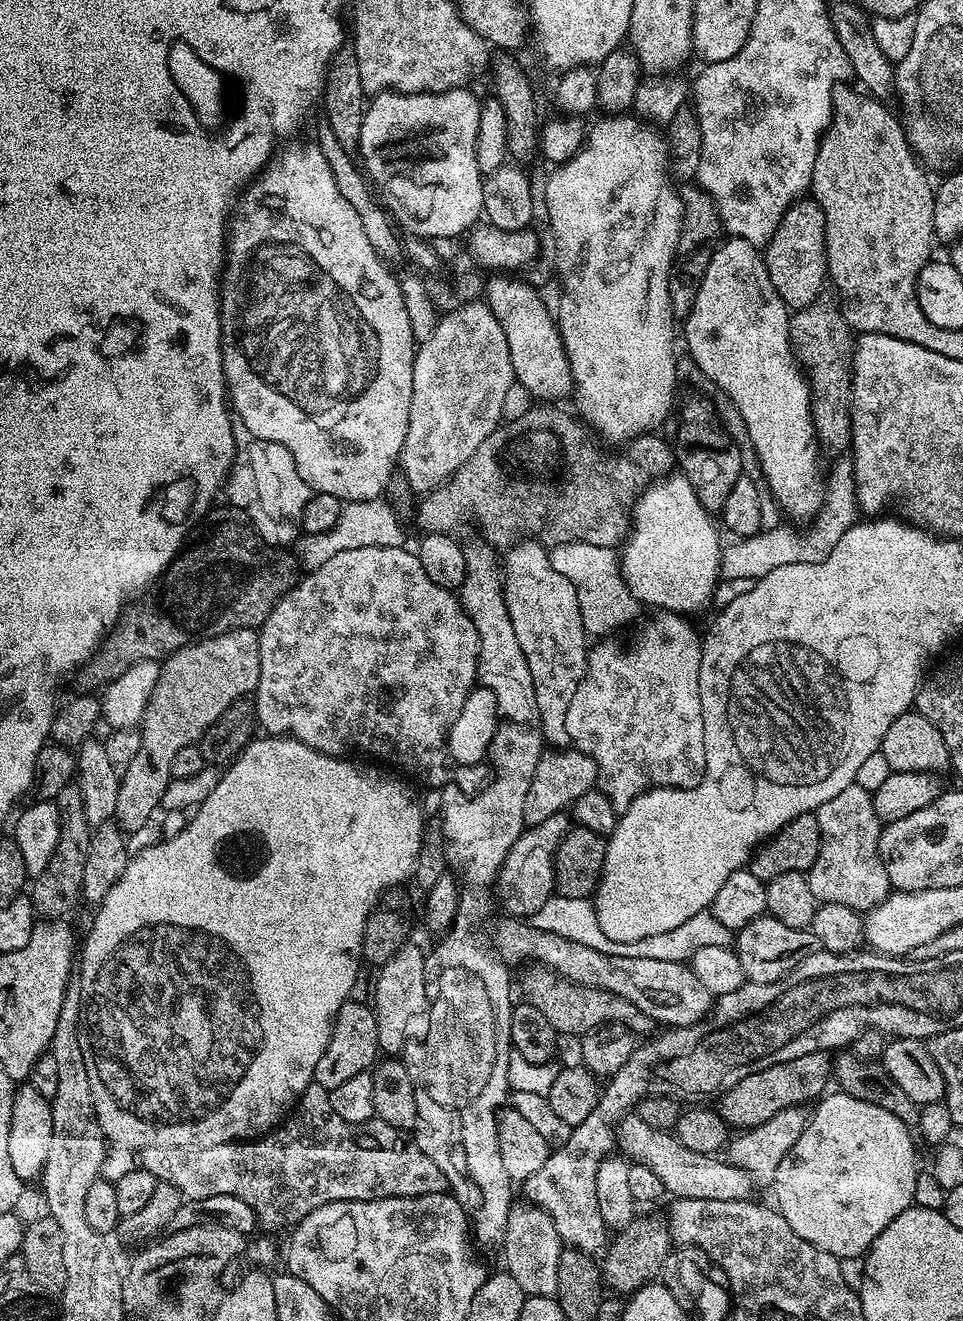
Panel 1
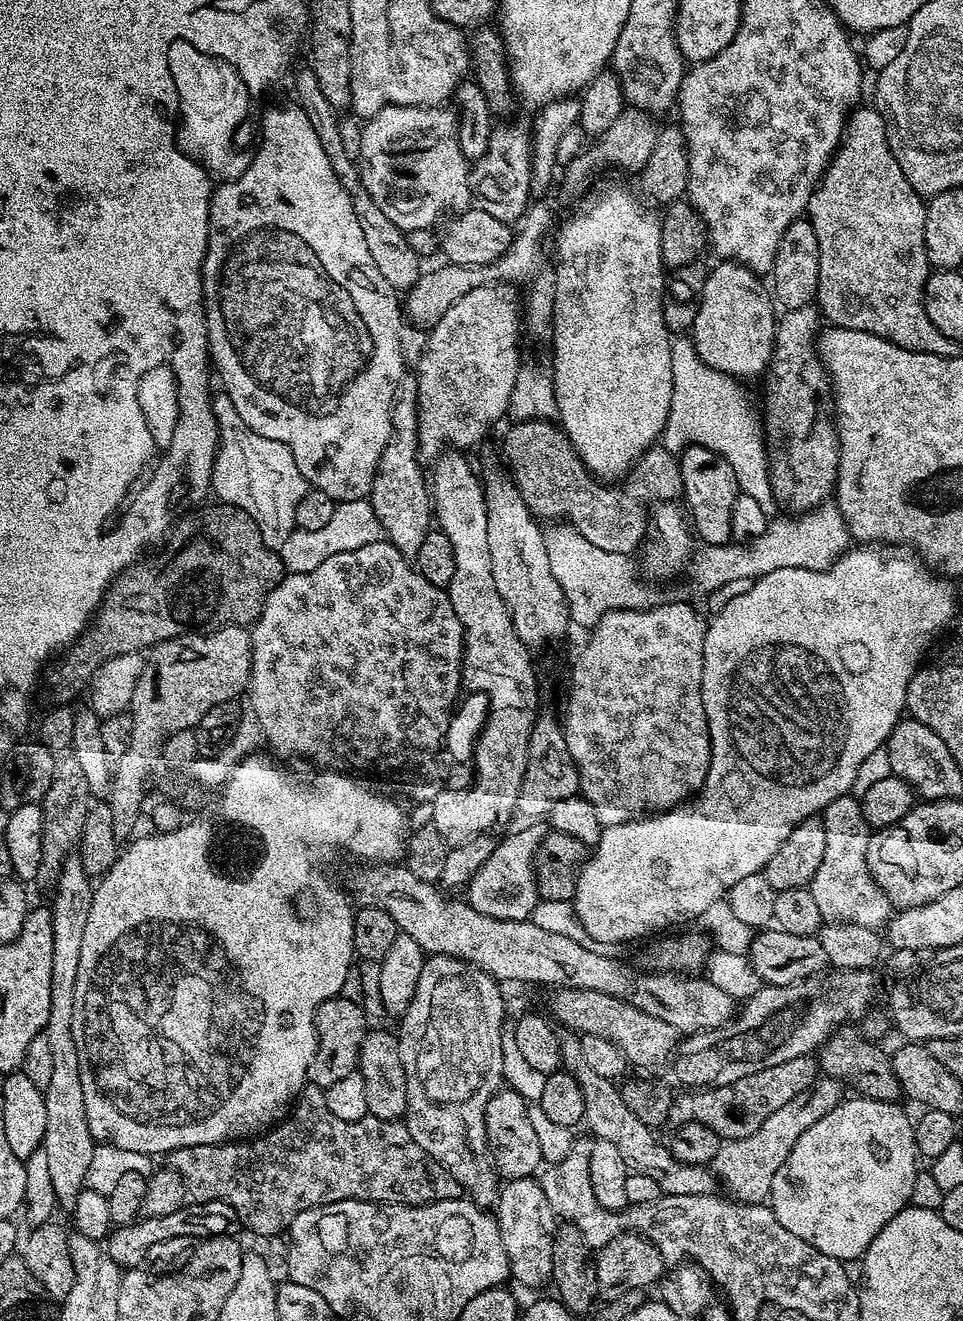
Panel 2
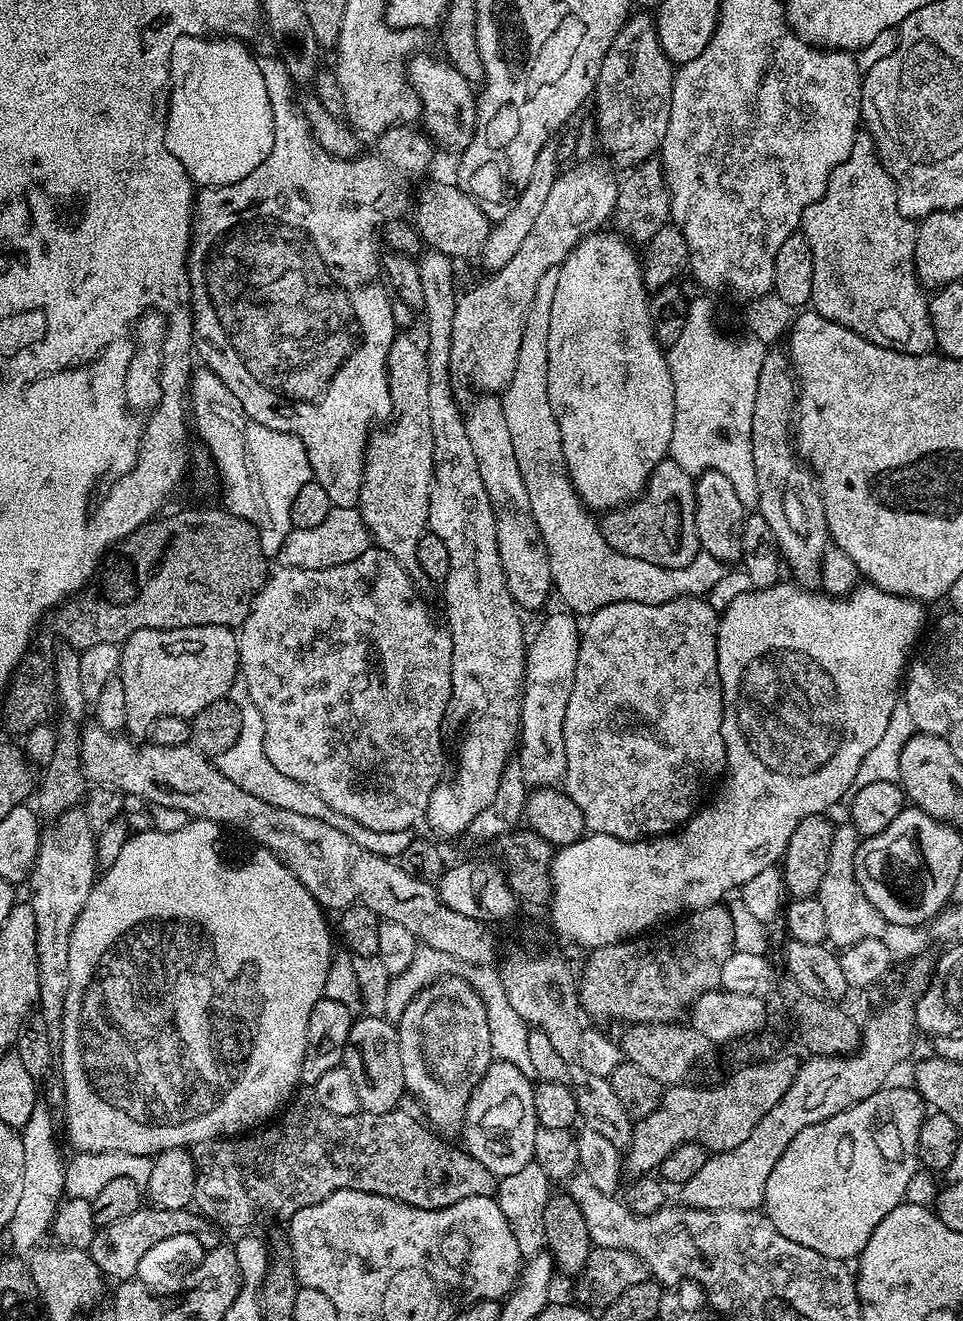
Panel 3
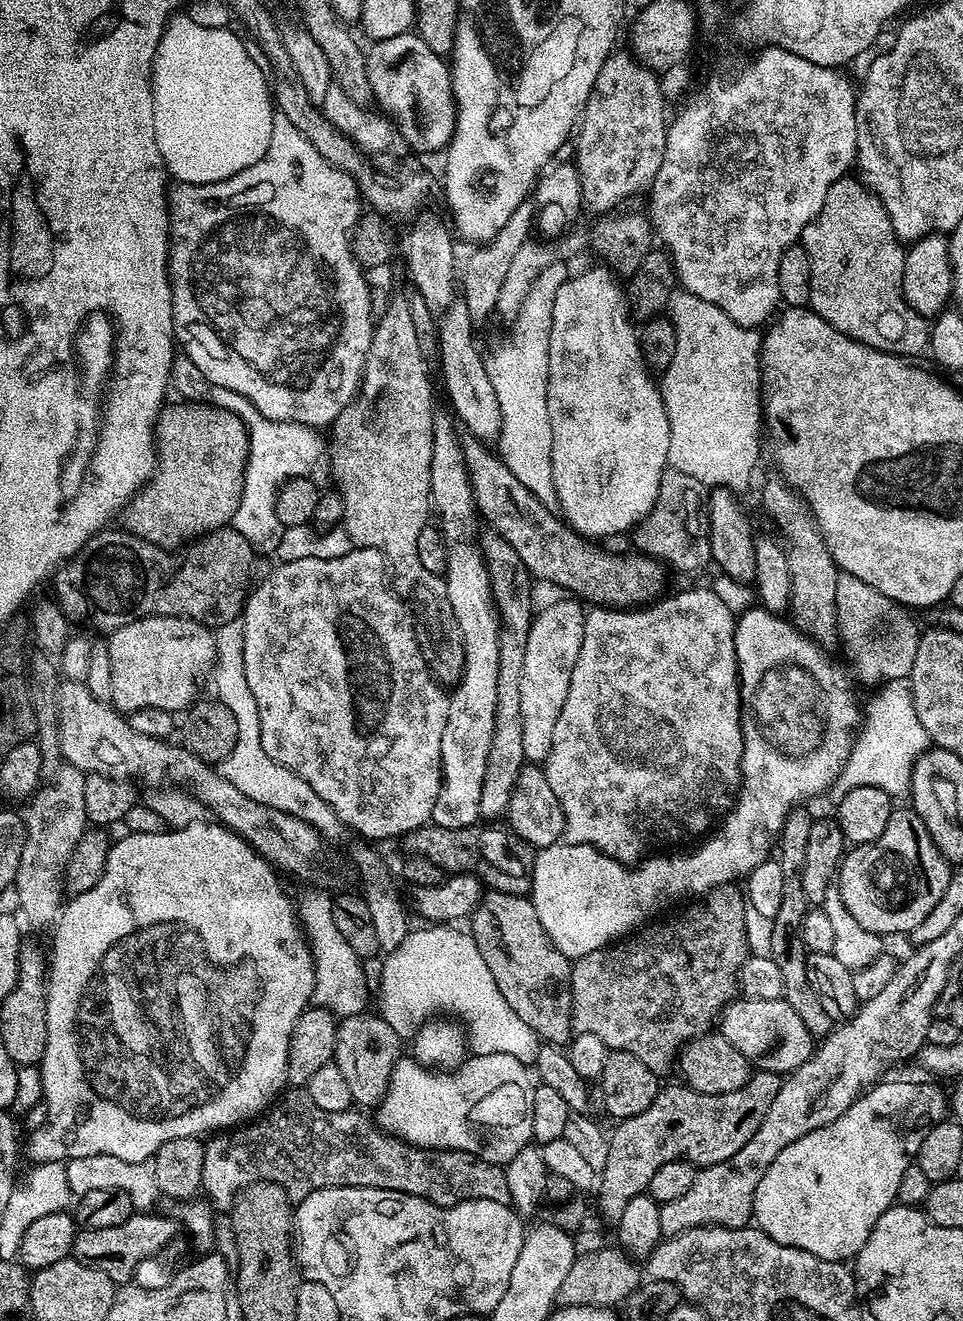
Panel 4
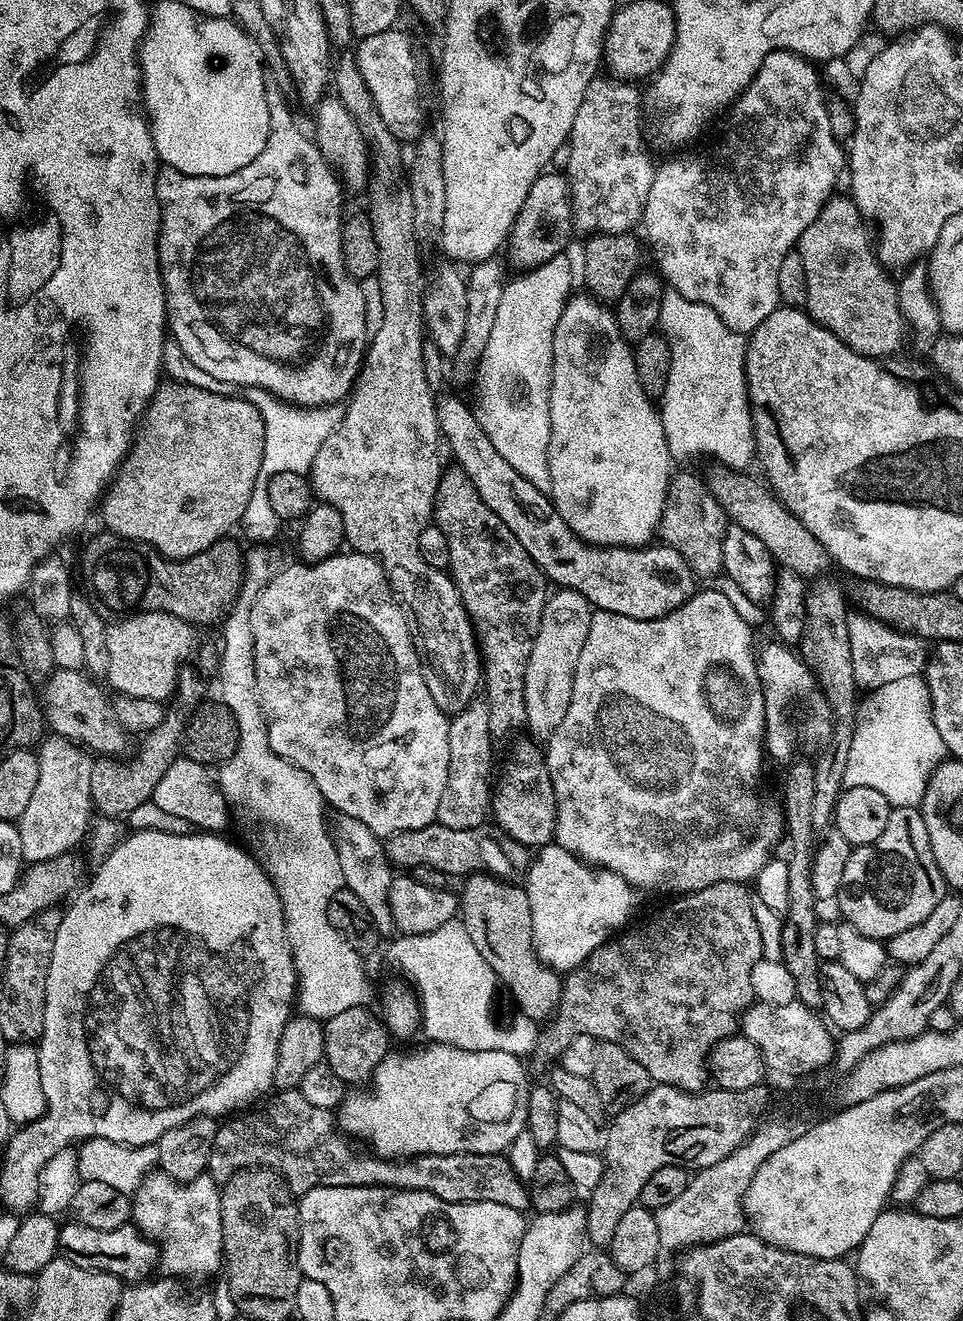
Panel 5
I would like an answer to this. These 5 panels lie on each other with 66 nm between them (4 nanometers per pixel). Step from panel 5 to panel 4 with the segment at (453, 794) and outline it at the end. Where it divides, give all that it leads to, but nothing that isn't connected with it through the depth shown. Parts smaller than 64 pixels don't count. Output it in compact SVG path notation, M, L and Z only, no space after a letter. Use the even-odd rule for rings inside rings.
M501 624L459 630L463 634L464 672L448 701L446 730L442 738L444 782L431 819L446 829L473 826L481 819L483 780L496 728L498 660L501 658Z

